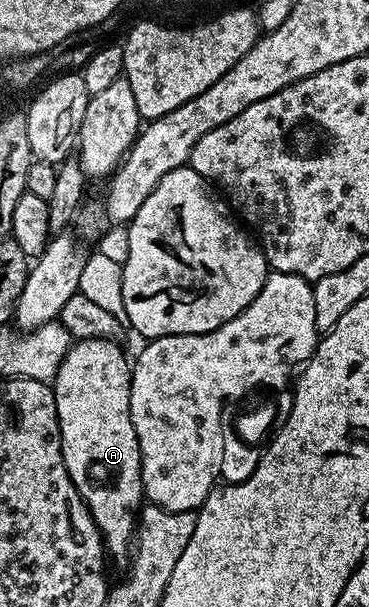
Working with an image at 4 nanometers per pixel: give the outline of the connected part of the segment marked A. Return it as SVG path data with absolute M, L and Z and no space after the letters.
M91 337L90 340L77 340L70 343L67 354L63 358L63 362L59 366L59 370L55 374L51 385L55 394L55 410L59 418L59 430L61 431L61 449L63 450L63 462L67 466L67 474L71 478L71 482L75 482L75 486L79 490L79 494L83 498L83 502L89 508L91 518L95 522L95 526L101 531L101 541L105 544L105 551L110 557L125 556L128 557L131 552L131 545L134 543L135 525L138 522L138 515L143 507L143 482L141 481L141 451L139 450L139 438L135 434L135 426L131 422L131 371L130 357L125 357L125 352L120 348L120 343L104 340L103 338Z

